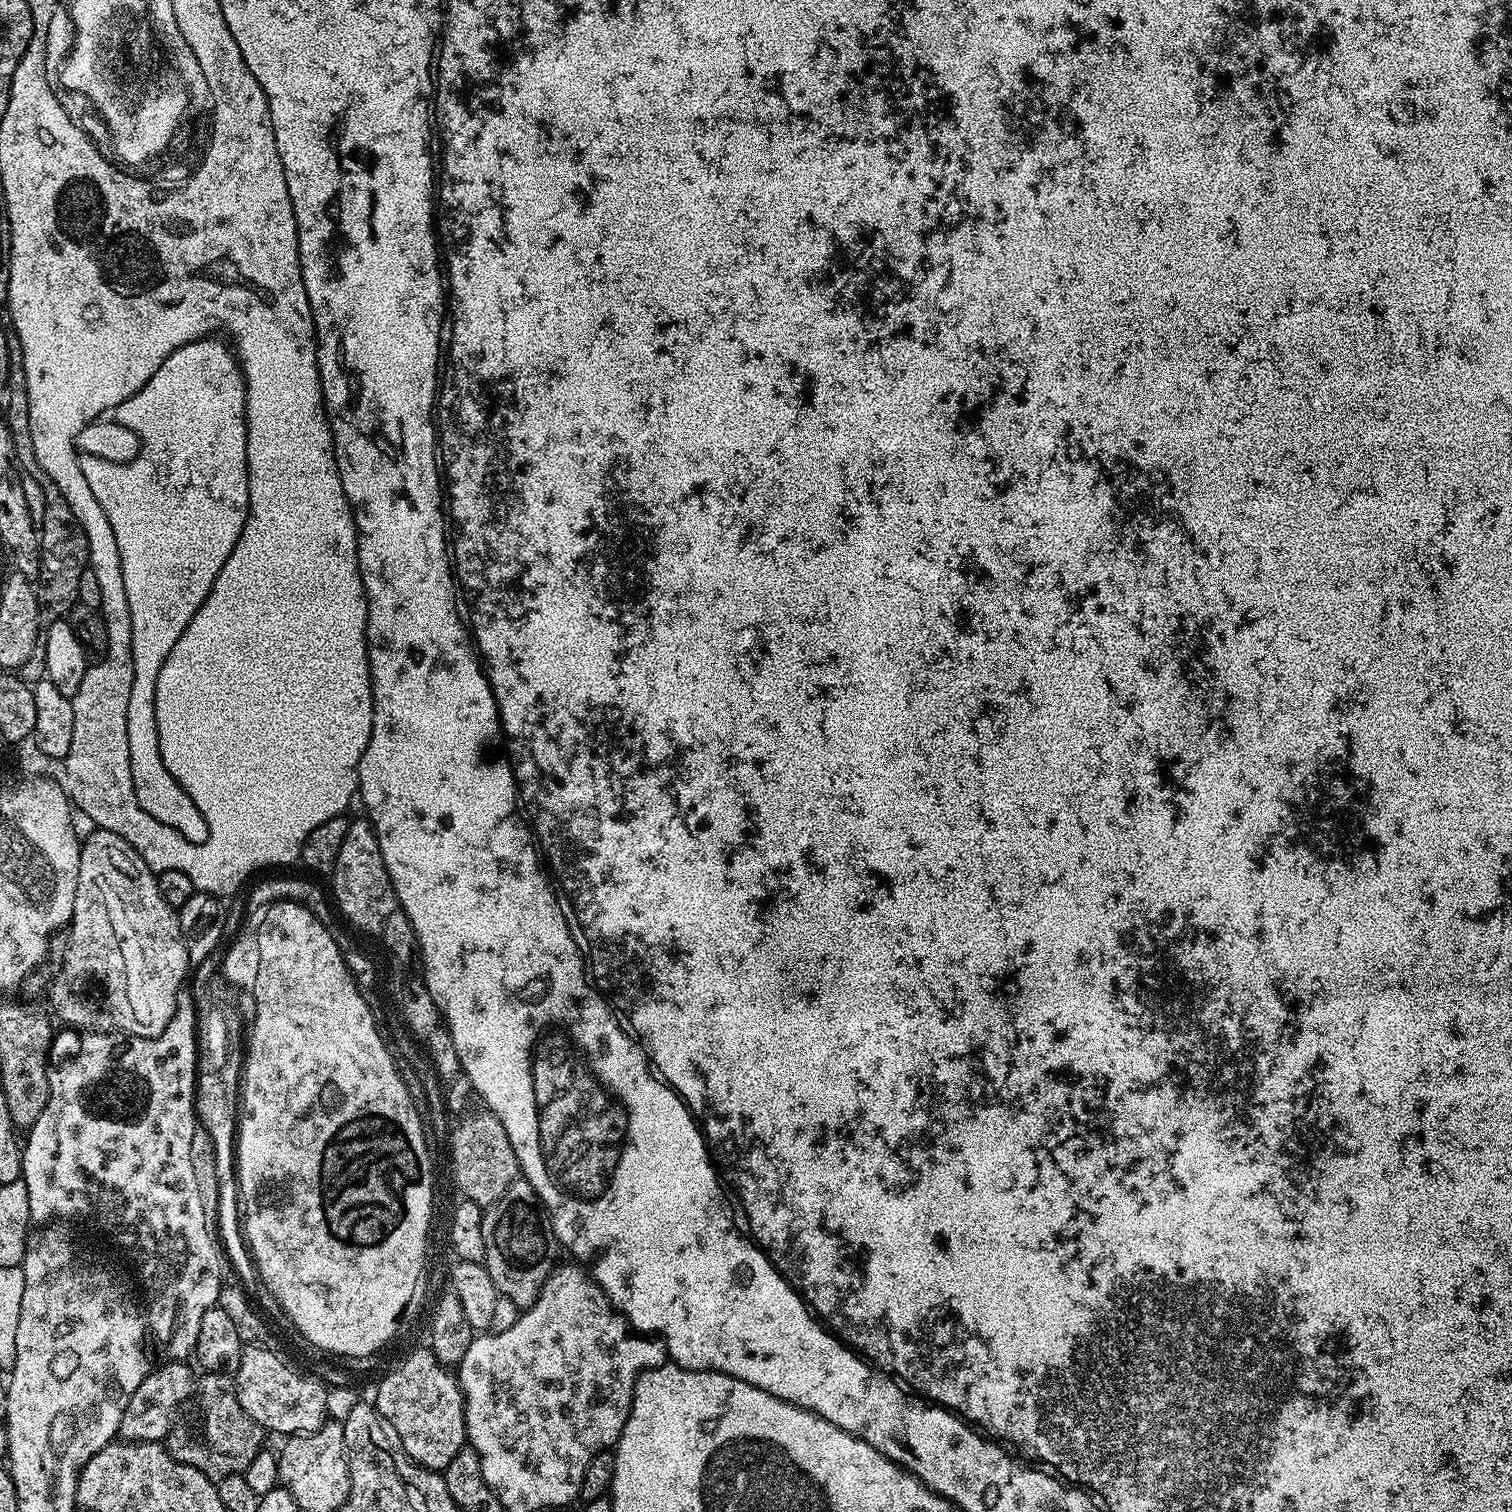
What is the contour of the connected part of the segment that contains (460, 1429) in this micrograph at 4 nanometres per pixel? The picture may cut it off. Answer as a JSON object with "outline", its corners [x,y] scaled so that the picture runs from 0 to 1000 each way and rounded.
{"outline":[[[282,891],[272,894],[254,913],[249,921],[247,931],[257,942],[261,948],[263,948],[265,958],[272,965],[273,968],[279,971],[292,972],[303,962],[304,958],[308,957],[308,948],[307,946],[307,921],[304,919],[304,912],[299,910],[296,904],[290,902],[287,896]]]}

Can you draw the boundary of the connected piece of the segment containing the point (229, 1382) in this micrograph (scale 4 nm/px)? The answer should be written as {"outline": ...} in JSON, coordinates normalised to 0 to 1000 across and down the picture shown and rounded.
{"outline":[[[135,907],[133,911],[129,913],[128,920],[114,938],[110,957],[118,967],[128,970],[128,972],[134,972],[134,975],[145,980],[152,975],[161,974],[168,962],[171,962],[175,954],[176,947],[168,938],[165,938],[165,935],[163,935],[163,933],[160,933],[153,909]]]}

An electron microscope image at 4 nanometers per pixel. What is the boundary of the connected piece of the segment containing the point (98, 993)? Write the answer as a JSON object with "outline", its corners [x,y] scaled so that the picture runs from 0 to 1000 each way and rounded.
{"outline":[[[63,548],[61,549],[58,554],[57,552],[55,554],[53,560],[53,569],[52,570],[52,589],[49,594],[49,602],[44,618],[45,620],[45,627],[42,630],[42,638],[40,639],[40,644],[35,648],[33,654],[35,667],[34,667],[34,669],[35,670],[37,669],[44,677],[48,677],[50,680],[56,680],[53,681],[83,683],[86,685],[104,685],[107,684],[107,681],[110,681],[112,673],[115,673],[116,661],[120,657],[121,653],[119,653],[121,651],[122,653],[126,646],[124,627],[122,625],[123,619],[119,613],[117,601],[113,601],[110,597],[110,594],[107,594],[107,591],[104,591],[103,577],[99,575],[99,573],[97,573],[97,570],[94,570],[91,562],[89,562],[89,560],[86,560],[86,557],[83,557],[78,552],[73,552],[73,549]]]}

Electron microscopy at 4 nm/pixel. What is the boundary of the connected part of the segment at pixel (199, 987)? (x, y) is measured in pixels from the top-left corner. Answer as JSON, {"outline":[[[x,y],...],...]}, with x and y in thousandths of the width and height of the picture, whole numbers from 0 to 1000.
{"outline":[[[144,629],[139,630],[128,642],[126,647],[126,658],[129,663],[130,674],[130,704],[130,704],[130,725],[135,725],[135,722],[148,722],[148,714],[146,712],[153,712],[151,714],[151,728],[158,728],[158,721],[160,718],[160,708],[161,702],[161,683],[160,684],[160,672],[155,660],[155,655],[148,648],[146,642],[147,635]]]}

